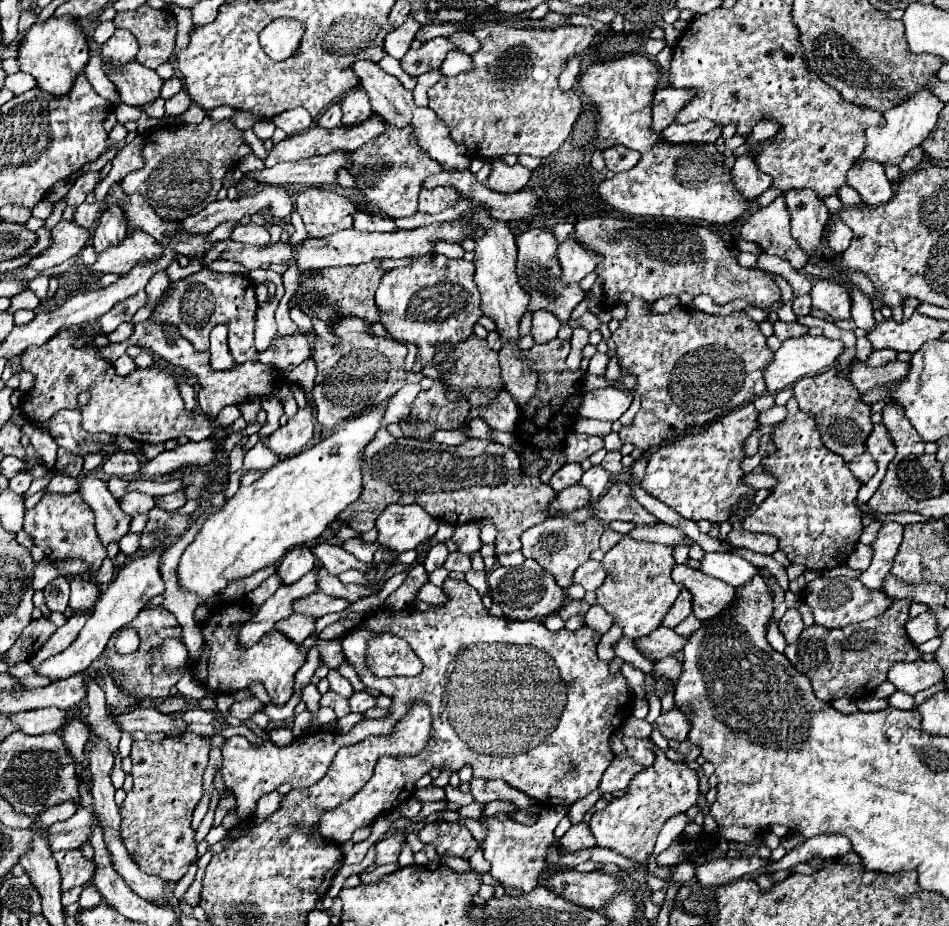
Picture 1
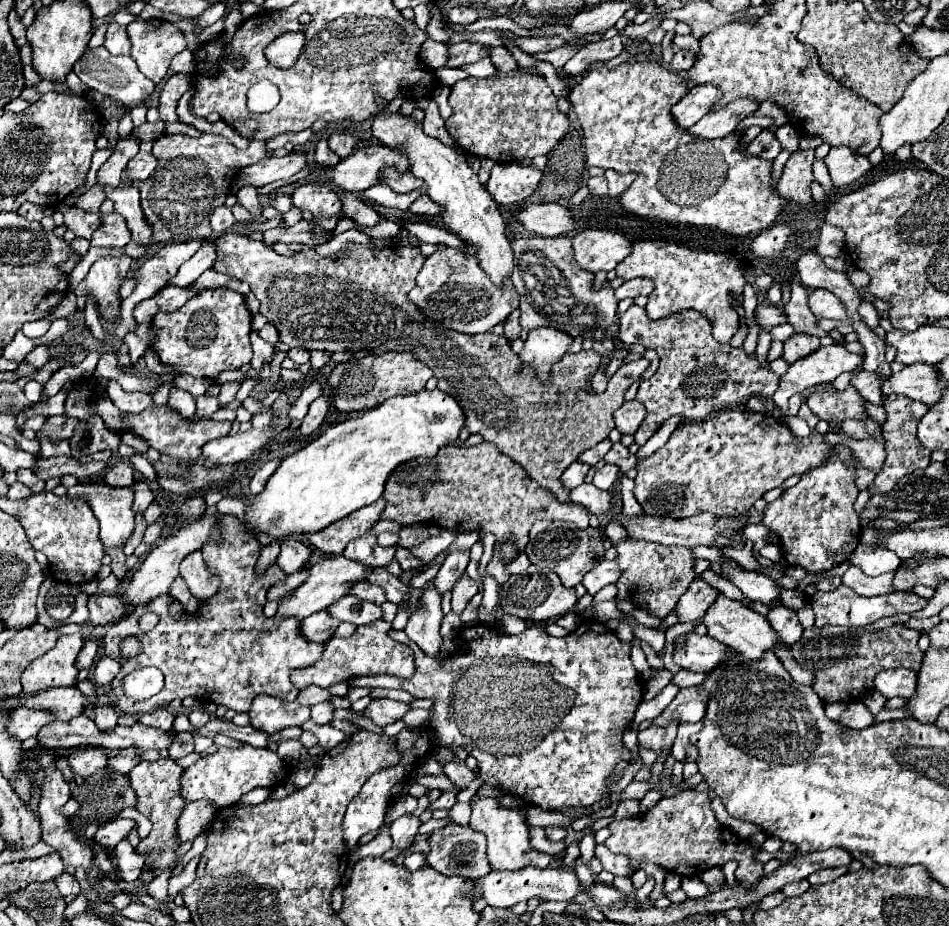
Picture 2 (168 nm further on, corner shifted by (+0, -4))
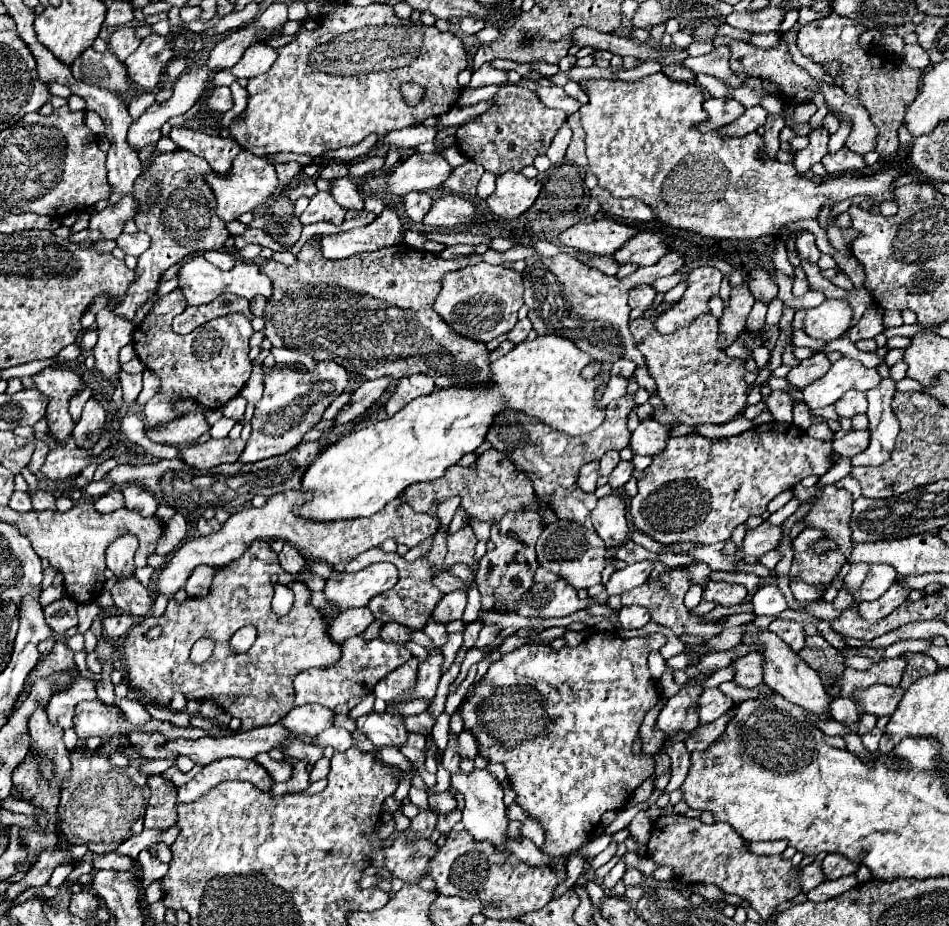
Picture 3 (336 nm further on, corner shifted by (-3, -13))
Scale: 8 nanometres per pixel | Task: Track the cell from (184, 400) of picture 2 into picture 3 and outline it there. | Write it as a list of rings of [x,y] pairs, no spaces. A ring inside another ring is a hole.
[[[189,412],[179,420],[173,420],[169,424],[149,428],[147,436],[153,442],[169,444],[169,446],[189,446],[193,444],[201,434],[209,432],[209,424],[205,420],[203,412]]]

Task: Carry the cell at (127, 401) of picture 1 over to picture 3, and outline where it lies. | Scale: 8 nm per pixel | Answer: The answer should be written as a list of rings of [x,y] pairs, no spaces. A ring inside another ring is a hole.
[[[223,438],[223,440],[209,440],[205,444],[189,444],[181,450],[183,460],[191,466],[199,466],[203,470],[215,468],[219,464],[233,464],[239,460],[241,452],[245,448],[245,442],[239,440],[231,440],[231,438]]]

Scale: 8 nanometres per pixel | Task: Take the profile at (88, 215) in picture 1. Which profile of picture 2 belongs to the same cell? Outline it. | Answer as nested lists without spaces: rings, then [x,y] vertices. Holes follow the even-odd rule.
[[[100,213],[100,219],[102,219],[102,225],[94,231],[90,245],[94,245],[94,247],[124,247],[126,243],[130,243],[130,233],[128,233],[124,217],[120,217],[118,213],[110,213],[110,215]]]

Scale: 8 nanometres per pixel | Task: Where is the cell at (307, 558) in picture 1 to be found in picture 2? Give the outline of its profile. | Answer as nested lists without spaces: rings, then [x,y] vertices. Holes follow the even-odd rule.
[[[288,539],[288,541],[282,541],[282,551],[276,563],[286,575],[294,575],[296,571],[304,569],[310,563],[310,555],[312,551],[308,545],[296,539]]]

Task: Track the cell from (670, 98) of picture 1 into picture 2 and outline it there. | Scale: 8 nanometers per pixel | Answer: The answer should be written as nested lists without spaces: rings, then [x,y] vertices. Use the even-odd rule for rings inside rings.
[[[694,85],[678,103],[672,105],[672,117],[678,127],[688,129],[700,121],[718,99],[718,89],[714,85]]]

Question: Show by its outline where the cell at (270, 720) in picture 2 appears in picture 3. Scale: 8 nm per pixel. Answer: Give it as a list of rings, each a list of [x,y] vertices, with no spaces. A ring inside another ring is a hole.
[[[307,704],[293,708],[281,724],[287,726],[287,730],[295,734],[321,734],[325,728],[333,726],[333,710],[321,706],[321,704]]]

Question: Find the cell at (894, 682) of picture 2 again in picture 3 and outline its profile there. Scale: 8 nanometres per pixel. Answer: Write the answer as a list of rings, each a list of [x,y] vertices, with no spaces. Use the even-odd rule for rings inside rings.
[[[875,684],[865,690],[855,690],[853,698],[855,704],[861,708],[863,714],[873,714],[873,716],[891,716],[899,704],[899,698],[903,696],[903,690],[899,686],[883,686]]]

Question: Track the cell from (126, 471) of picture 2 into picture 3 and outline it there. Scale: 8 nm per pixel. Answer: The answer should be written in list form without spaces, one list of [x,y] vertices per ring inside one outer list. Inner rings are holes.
[[[119,488],[109,490],[105,496],[101,496],[95,502],[95,510],[99,510],[99,514],[107,514],[107,512],[115,512],[117,508],[123,508],[123,494]]]

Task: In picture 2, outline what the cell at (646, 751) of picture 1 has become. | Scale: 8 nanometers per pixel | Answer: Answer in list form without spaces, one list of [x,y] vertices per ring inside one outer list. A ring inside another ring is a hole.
[[[652,725],[638,733],[638,745],[652,749],[660,757],[672,749],[674,737],[676,737],[676,725],[666,725],[666,727]]]

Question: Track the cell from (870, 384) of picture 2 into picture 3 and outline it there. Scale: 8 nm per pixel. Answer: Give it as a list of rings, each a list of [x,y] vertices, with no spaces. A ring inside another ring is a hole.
[[[849,390],[833,406],[835,406],[835,412],[839,414],[839,418],[853,418],[855,414],[865,414],[867,412],[867,398],[865,398],[863,392]]]

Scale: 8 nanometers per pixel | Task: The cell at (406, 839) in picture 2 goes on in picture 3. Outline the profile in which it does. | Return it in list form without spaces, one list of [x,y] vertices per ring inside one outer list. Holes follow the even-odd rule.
[[[421,808],[419,814],[411,820],[411,832],[415,838],[429,838],[437,824],[437,812],[433,808]]]

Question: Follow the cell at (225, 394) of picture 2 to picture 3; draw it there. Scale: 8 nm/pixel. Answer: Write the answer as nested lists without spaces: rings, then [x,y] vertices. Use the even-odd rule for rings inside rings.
[[[238,394],[227,402],[227,406],[223,406],[223,416],[225,418],[233,418],[235,422],[243,422],[246,406],[247,400]]]

